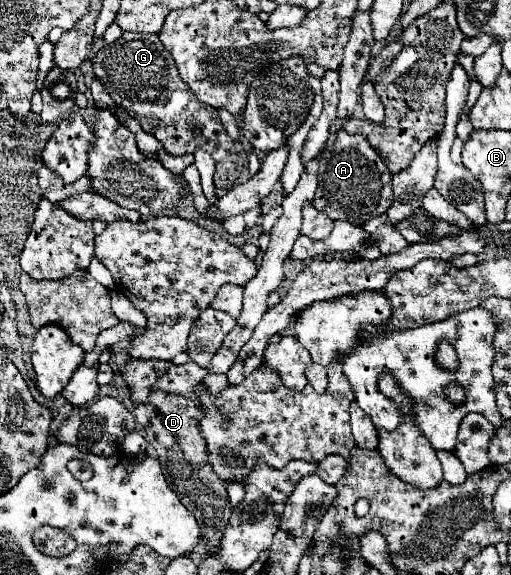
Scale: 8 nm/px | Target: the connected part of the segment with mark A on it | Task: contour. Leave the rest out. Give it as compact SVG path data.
M345 130L335 132L333 148L321 156L321 186L315 192L313 206L333 220L347 220L355 226L381 216L393 202L391 172L361 134L347 134Z

